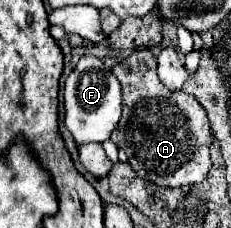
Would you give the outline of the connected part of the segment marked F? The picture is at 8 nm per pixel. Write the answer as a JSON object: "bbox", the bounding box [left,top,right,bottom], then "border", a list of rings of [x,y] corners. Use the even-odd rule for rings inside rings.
{"bbox":[64,55,122,145],"border":[[[84,55],[64,83],[64,109],[66,109],[64,125],[78,145],[86,145],[92,141],[104,143],[110,139],[122,113],[120,97],[122,97],[120,83],[112,75],[112,71],[106,69],[102,61],[96,59],[94,55]]]}

